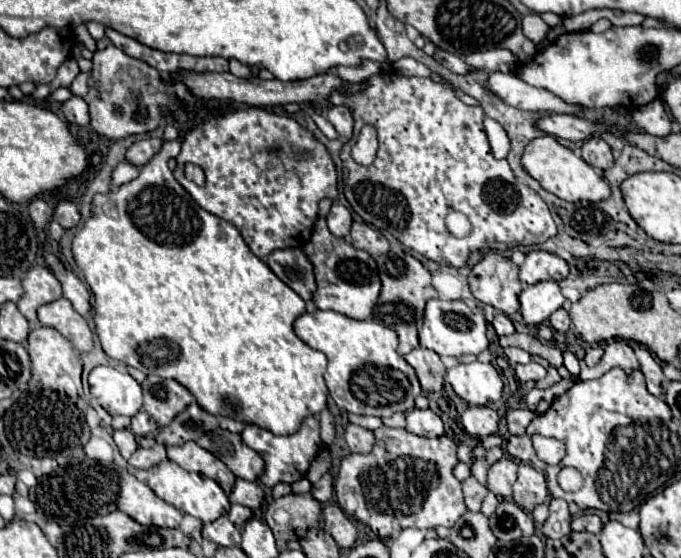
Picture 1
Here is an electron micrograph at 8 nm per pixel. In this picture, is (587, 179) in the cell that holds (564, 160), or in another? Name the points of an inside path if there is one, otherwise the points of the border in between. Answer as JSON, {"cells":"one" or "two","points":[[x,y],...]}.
{"cells":"one","points":[[575,173]]}

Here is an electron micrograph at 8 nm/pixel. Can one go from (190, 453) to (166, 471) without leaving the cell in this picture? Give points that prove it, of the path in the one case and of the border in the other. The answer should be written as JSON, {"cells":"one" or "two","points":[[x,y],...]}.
{"cells":"two","points":[[167,458],[174,463],[178,463],[186,471],[201,473],[218,482]]}

